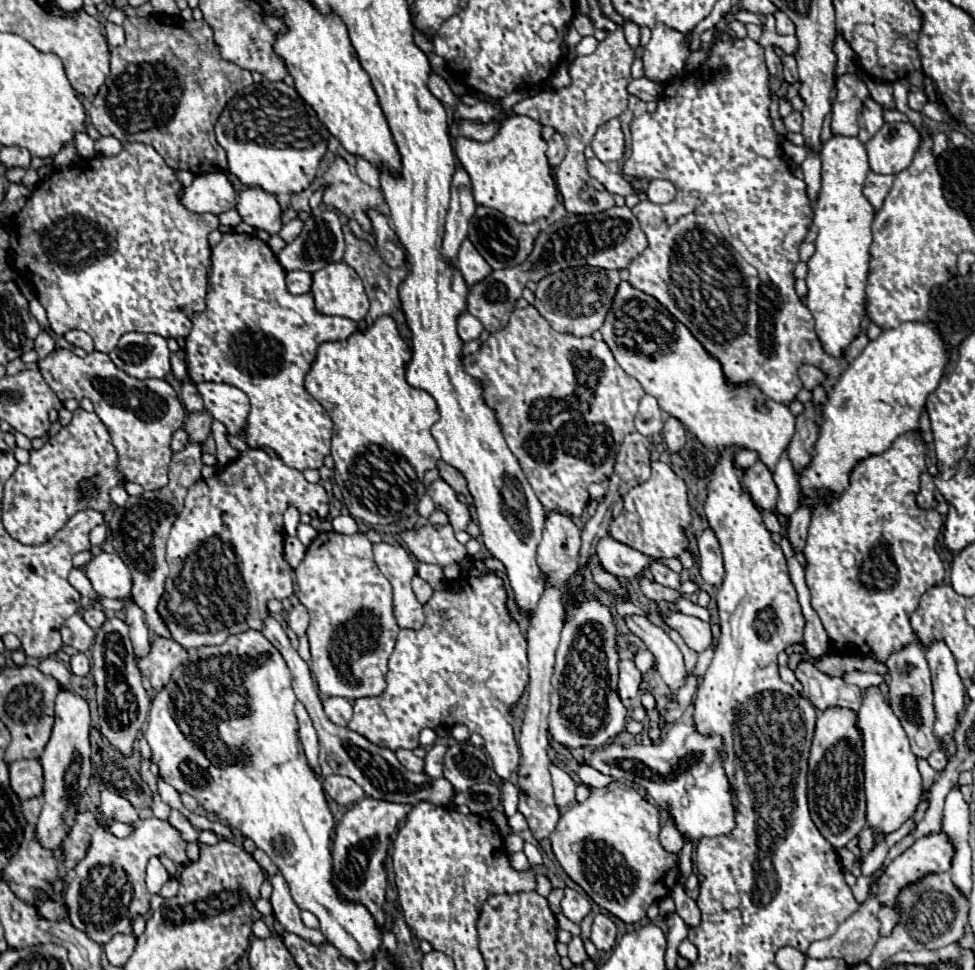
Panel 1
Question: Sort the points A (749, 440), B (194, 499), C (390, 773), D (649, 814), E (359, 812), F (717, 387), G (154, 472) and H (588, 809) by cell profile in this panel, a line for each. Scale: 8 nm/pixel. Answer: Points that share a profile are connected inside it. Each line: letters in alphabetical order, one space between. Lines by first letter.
A F
B
C
D H
E
G

